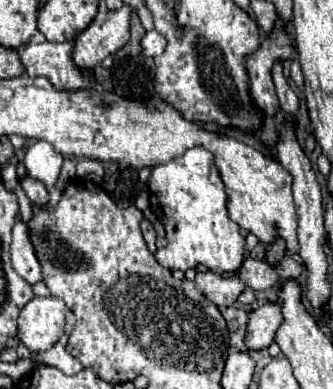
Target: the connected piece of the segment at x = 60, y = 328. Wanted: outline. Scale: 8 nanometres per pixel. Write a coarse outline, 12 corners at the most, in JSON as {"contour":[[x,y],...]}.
{"contour":[[32,298],[18,316],[20,342],[50,350],[64,334],[66,304]]}

